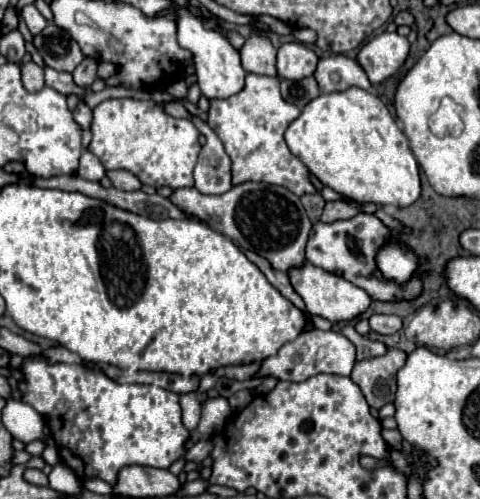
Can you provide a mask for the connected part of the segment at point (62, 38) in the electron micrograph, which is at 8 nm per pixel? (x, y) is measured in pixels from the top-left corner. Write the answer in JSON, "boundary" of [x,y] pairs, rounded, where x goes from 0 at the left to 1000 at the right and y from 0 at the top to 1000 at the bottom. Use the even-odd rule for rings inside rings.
{"boundary":[[[98,48],[90,64],[69,72],[69,92],[90,112],[90,124],[115,140],[152,144],[177,116],[165,88],[123,52]]]}

